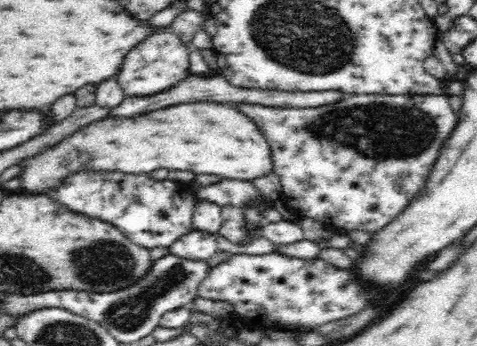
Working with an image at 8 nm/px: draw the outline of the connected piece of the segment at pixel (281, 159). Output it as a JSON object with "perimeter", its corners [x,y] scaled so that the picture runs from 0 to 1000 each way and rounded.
{"perimeter":[[[732,272],[706,301],[694,306],[673,306],[673,312],[560,312],[543,301],[522,298],[474,298],[476,306],[505,318],[514,335],[522,335],[551,382],[551,396],[564,410],[568,445],[572,451],[574,503],[585,512],[591,532],[591,561],[587,578],[606,607],[629,613],[637,627],[658,639],[683,642],[706,653],[719,668],[761,668],[788,673],[805,662],[818,642],[824,642],[836,618],[849,613],[849,601],[860,584],[891,543],[899,514],[899,500],[912,474],[925,428],[941,405],[950,376],[960,355],[960,329],[950,321],[939,275],[916,272],[862,272],[836,277],[811,277],[799,272]]]}

